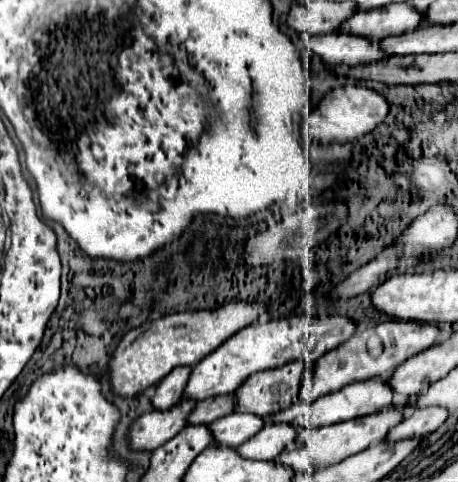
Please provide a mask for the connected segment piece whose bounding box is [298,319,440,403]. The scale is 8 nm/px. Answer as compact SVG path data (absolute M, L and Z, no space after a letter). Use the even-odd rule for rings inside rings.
M386 321L374 327L368 327L360 333L354 333L344 345L338 345L324 357L320 357L310 371L304 373L298 401L302 403L314 403L318 397L340 391L344 385L368 381L372 377L384 377L396 369L396 365L402 365L408 357L414 357L414 353L420 353L428 347L432 347L434 339L438 337L438 327L434 323L416 323L416 321Z

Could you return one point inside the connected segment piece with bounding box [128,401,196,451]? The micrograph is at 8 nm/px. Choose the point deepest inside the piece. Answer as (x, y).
(149, 431)

